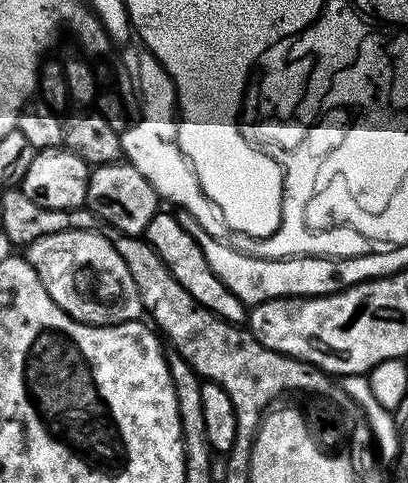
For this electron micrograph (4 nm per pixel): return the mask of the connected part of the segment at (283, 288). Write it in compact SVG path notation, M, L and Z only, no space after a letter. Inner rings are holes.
M306 251L293 254L289 258L268 255L265 257L266 271L261 273L230 274L226 277L225 290L239 304L253 305L263 303L269 299L288 299L291 297L313 297L315 295L332 295L336 291L345 291L348 286L348 277L344 269L340 269L340 253L330 251ZM314 260L316 269L298 267L294 262Z

